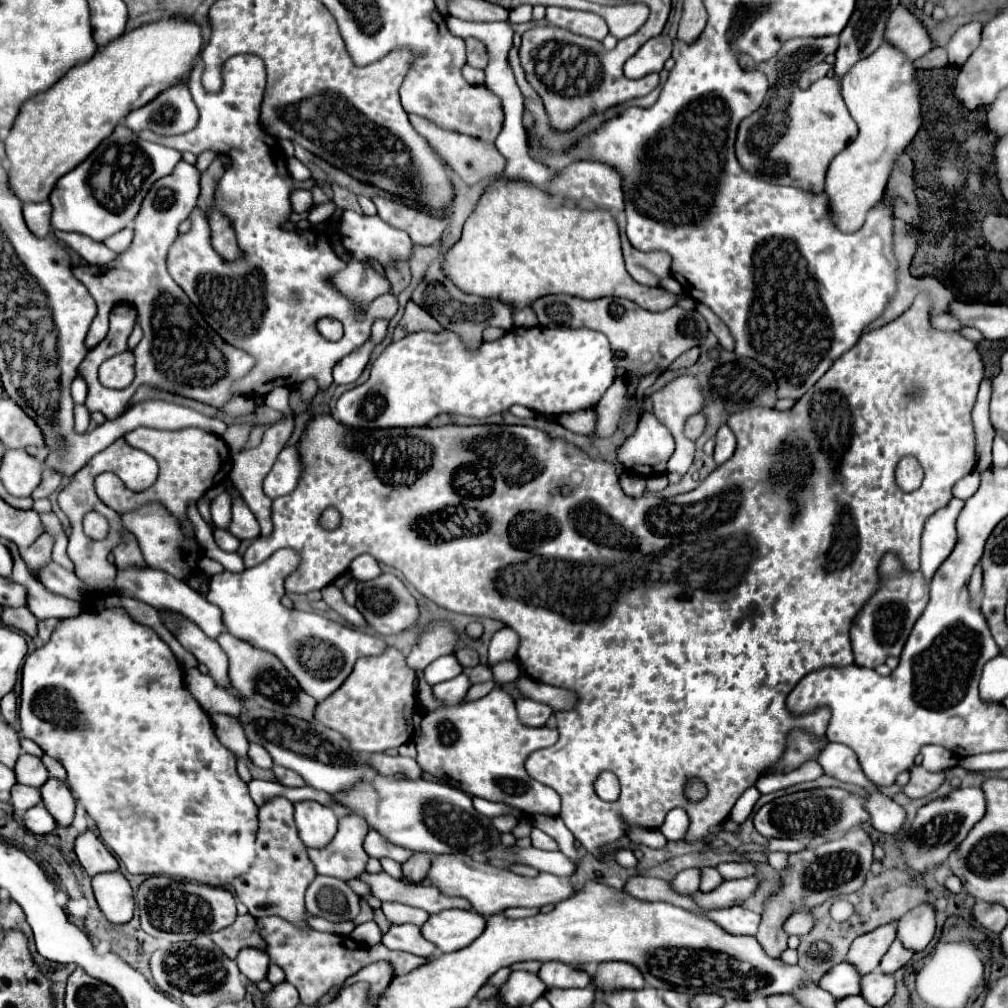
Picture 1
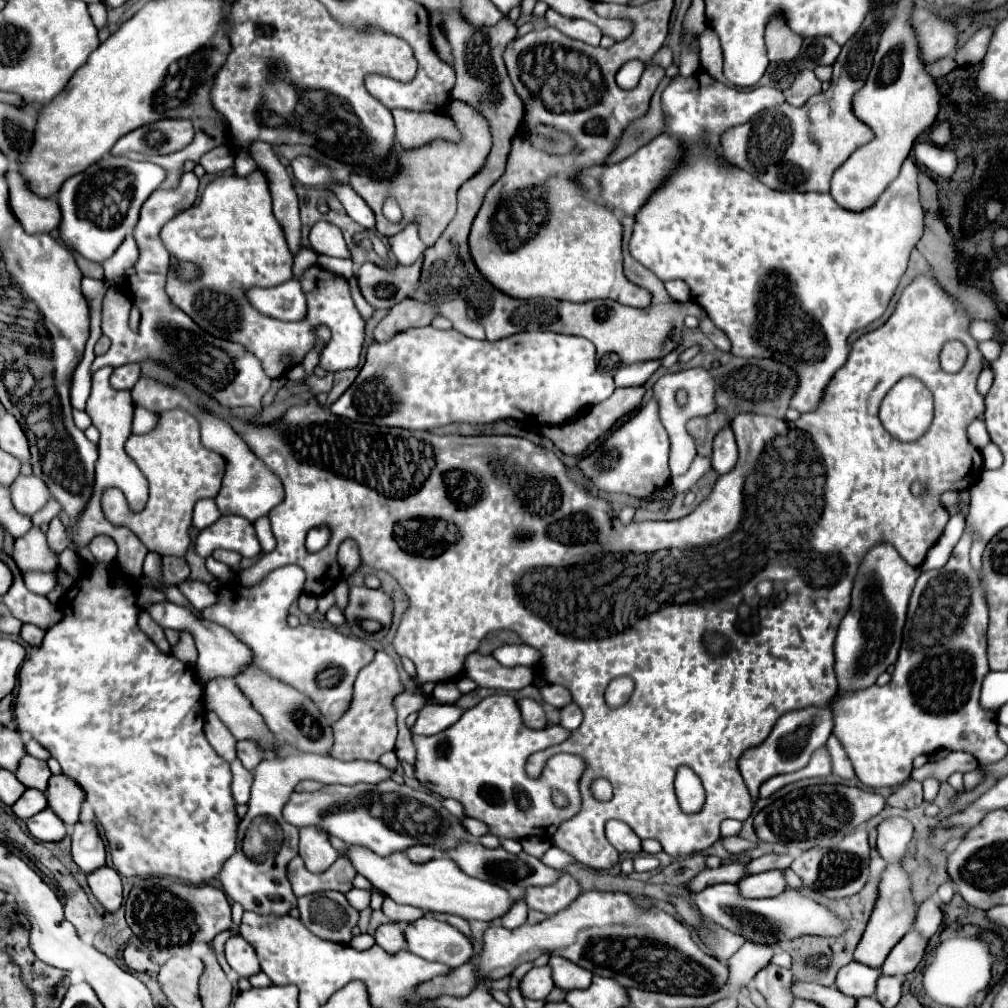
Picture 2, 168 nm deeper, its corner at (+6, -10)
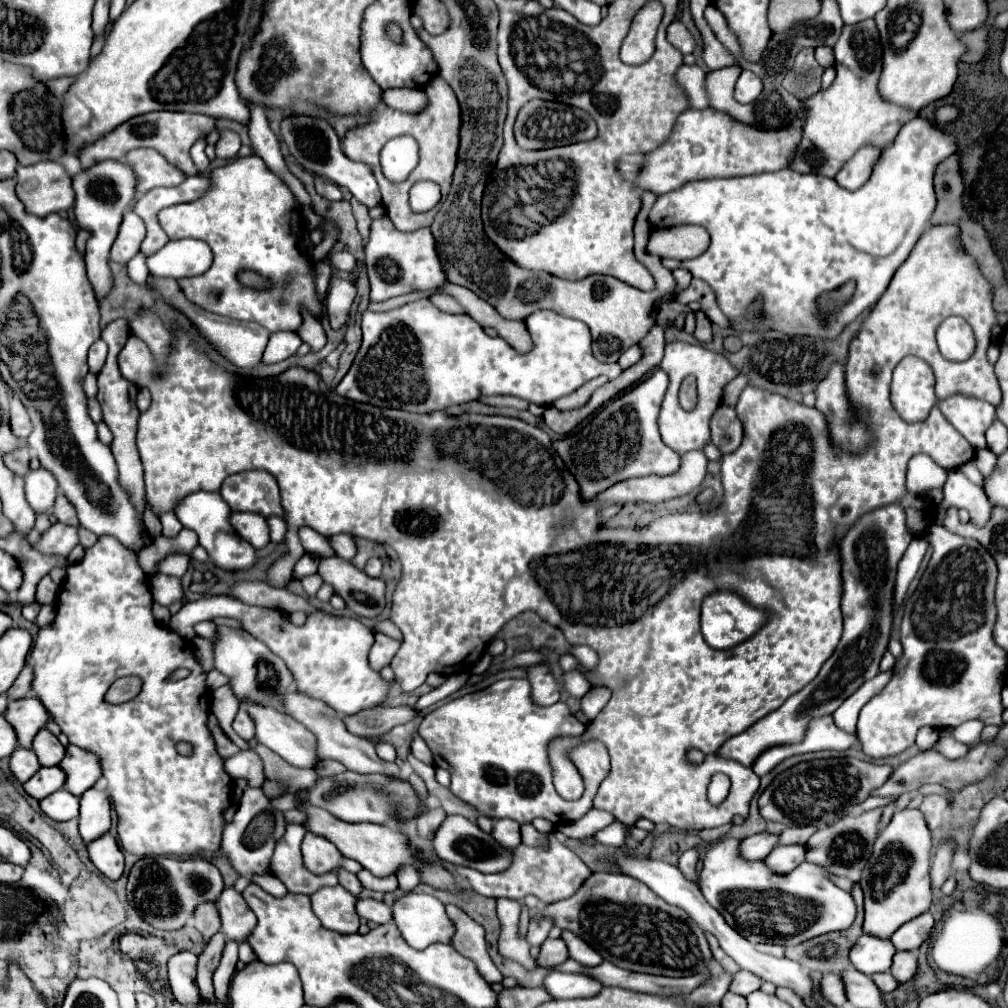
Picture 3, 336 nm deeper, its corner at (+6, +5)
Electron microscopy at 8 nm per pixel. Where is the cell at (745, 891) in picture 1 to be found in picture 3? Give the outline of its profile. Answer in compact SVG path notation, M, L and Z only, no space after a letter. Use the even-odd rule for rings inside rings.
M788 844L776 846L764 860L768 860L768 868L774 872L792 872L792 868L800 866L806 860L804 844Z

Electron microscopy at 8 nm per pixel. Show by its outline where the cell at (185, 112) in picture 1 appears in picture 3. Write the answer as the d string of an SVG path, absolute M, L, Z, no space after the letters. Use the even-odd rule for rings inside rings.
M148 112L142 116L134 116L128 122L116 126L112 132L100 136L96 142L84 146L78 152L78 160L82 170L92 168L102 160L124 160L124 156L134 148L154 148L160 152L172 166L176 166L186 176L196 176L198 170L190 158L192 144L206 132L214 130L216 120L204 114L190 114L190 112Z

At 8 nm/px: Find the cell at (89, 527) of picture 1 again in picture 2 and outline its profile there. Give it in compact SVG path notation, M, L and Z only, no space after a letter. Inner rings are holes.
M96 535L88 549L92 555L100 561L90 567L88 575L78 579L62 597L58 603L60 609L64 611L64 619L56 623L56 627L50 627L44 635L44 641L40 647L34 647L30 651L30 657L22 663L18 679L20 679L20 689L16 697L16 707L14 707L14 717L16 717L16 727L20 733L28 733L34 741L38 741L48 753L60 763L62 773L68 775L78 783L78 787L84 791L84 801L92 805L96 821L104 827L104 835L110 847L112 863L114 869L124 875L124 877L172 877L180 879L192 885L204 885L216 879L224 867L224 863L234 855L236 851L236 835L238 835L238 815L236 815L236 805L234 797L230 791L232 783L232 773L230 765L210 747L210 743L204 737L202 725L204 725L204 703L202 703L202 685L196 681L196 673L190 665L184 665L178 661L174 655L164 655L148 637L146 633L140 631L138 627L138 607L136 607L136 591L124 585L124 579L118 575L110 579L110 569L112 559L116 557L116 543L108 535Z

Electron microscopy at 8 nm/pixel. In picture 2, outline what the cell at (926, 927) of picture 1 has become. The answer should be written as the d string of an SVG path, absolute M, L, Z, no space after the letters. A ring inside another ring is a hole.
M926 899L926 901L922 903L922 907L918 907L918 911L916 911L916 919L914 919L912 929L918 931L920 937L930 939L930 937L938 931L940 921L942 921L940 905L936 905L934 899Z

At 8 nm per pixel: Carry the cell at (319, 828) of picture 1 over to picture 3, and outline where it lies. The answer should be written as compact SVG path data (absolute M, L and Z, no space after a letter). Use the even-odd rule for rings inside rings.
M308 832L302 842L302 858L304 858L304 866L312 874L320 876L320 874L328 874L334 868L338 868L342 854L332 842Z

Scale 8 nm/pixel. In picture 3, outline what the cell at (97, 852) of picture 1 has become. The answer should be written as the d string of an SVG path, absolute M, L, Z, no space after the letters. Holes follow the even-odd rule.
M96 788L86 790L80 798L80 834L84 842L92 842L100 834L106 834L110 830L110 824L112 824L112 804L106 790L96 790Z

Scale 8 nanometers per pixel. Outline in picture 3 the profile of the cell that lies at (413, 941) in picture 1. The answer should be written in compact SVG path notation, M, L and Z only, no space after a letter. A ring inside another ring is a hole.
M358 898L356 900L356 912L360 918L366 918L366 920L372 920L376 924L388 924L392 922L392 910L380 902L380 900L374 900L374 898Z

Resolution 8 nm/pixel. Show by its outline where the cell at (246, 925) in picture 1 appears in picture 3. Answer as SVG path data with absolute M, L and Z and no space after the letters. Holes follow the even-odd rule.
M218 932L204 948L204 952L200 954L198 958L198 976L196 976L196 984L200 988L200 1004L204 1002L212 1002L216 1004L216 996L214 996L214 986L212 986L212 974L214 970L218 968L218 962L220 962L220 956L222 956L222 950L224 950L224 934Z

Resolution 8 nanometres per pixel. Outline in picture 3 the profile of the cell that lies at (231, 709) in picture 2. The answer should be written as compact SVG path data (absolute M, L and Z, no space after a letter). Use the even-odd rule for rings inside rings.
M242 700L240 706L244 706L248 710L248 714L256 720L256 738L260 744L268 746L272 752L276 752L280 758L284 758L288 764L292 764L296 768L316 768L318 766L320 756L316 750L316 736L308 728L304 728L300 722L296 722L288 714L268 708L268 706L252 704L246 700Z

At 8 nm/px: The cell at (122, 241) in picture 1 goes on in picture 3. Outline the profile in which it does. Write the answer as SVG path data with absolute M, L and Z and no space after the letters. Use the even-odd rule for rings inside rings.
M126 212L118 230L118 238L112 244L110 260L126 264L132 256L136 256L136 252L140 252L140 244L144 236L146 236L146 228L142 218L134 212Z

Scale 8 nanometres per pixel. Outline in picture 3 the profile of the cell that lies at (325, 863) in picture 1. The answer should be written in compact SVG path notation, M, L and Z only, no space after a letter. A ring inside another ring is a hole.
M288 824L280 842L276 842L274 856L270 858L270 870L276 878L284 882L288 892L294 894L314 894L324 886L336 886L336 874L316 876L304 868L300 844L304 840L306 826L302 824Z

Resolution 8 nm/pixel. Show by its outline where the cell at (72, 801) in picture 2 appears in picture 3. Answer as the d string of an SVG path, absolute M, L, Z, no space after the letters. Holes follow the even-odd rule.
M68 744L66 752L68 756L64 756L64 760L58 764L68 774L64 788L74 796L82 796L102 776L100 758L94 752L88 752L74 744Z

